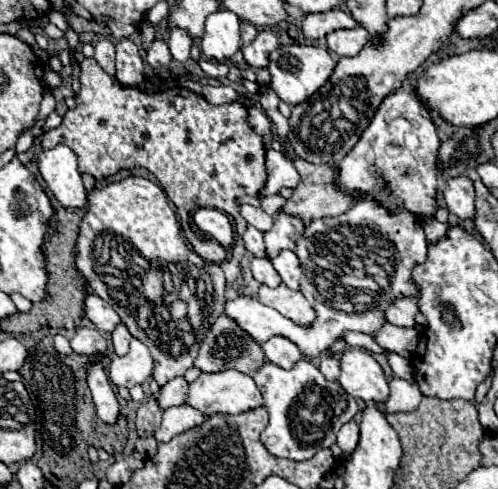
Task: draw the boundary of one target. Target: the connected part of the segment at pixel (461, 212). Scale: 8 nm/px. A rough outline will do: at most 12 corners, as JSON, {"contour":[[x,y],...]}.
{"contour":[[449,179],[447,209],[461,219],[475,215],[473,181]]}

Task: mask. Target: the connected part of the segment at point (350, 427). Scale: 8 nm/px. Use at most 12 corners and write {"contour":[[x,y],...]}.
{"contour":[[355,421],[345,423],[337,433],[343,453],[353,453],[359,441]]}

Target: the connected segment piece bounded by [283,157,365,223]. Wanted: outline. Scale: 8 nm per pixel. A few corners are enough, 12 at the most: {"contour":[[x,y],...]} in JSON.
{"contour":[[293,163],[303,183],[283,213],[303,223],[343,215],[365,197],[335,187],[331,163]]}

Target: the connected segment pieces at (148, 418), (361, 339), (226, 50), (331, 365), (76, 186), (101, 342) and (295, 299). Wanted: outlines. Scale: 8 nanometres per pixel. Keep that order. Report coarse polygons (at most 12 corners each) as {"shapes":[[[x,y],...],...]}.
{"shapes":[[[155,397],[137,409],[137,433],[153,435],[161,425],[163,409]],[[343,333],[345,343],[373,353],[385,353],[371,335]],[[215,11],[205,21],[201,53],[225,61],[241,49],[239,17]],[[333,353],[321,355],[321,373],[337,381],[341,361]],[[67,145],[37,165],[63,207],[87,205],[77,157]],[[81,327],[71,339],[79,355],[101,355],[107,341],[93,327]],[[283,283],[261,285],[259,301],[297,325],[311,325],[315,309]]]}

